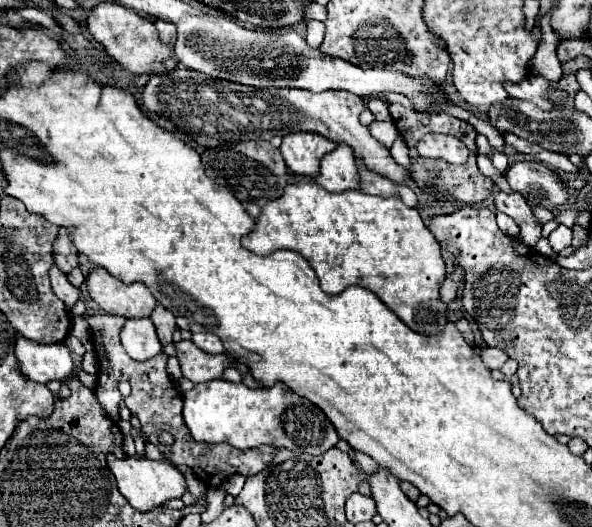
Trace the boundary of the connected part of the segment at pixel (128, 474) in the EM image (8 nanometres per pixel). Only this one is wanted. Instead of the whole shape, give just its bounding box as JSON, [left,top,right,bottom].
[108,455,186,511]

